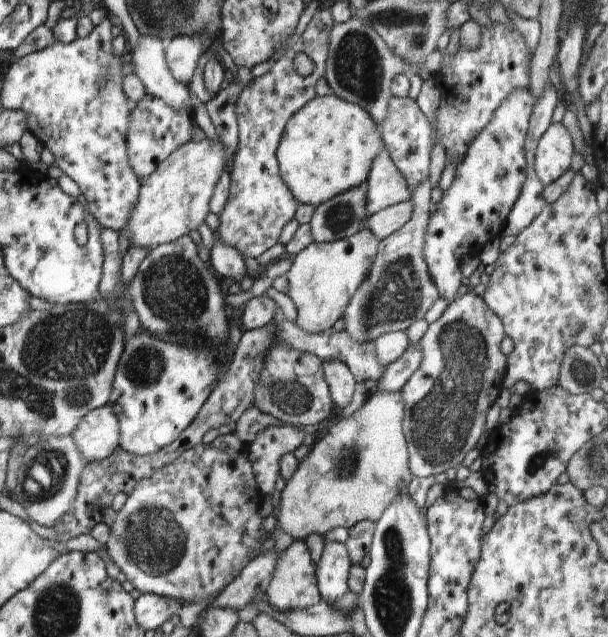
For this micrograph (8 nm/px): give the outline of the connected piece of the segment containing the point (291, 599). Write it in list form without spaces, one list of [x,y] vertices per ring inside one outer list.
[[[294,540],[278,556],[276,567],[264,593],[269,604],[277,612],[287,612],[288,610],[301,610],[318,603],[322,597],[318,591],[315,566],[305,542],[303,540]]]

